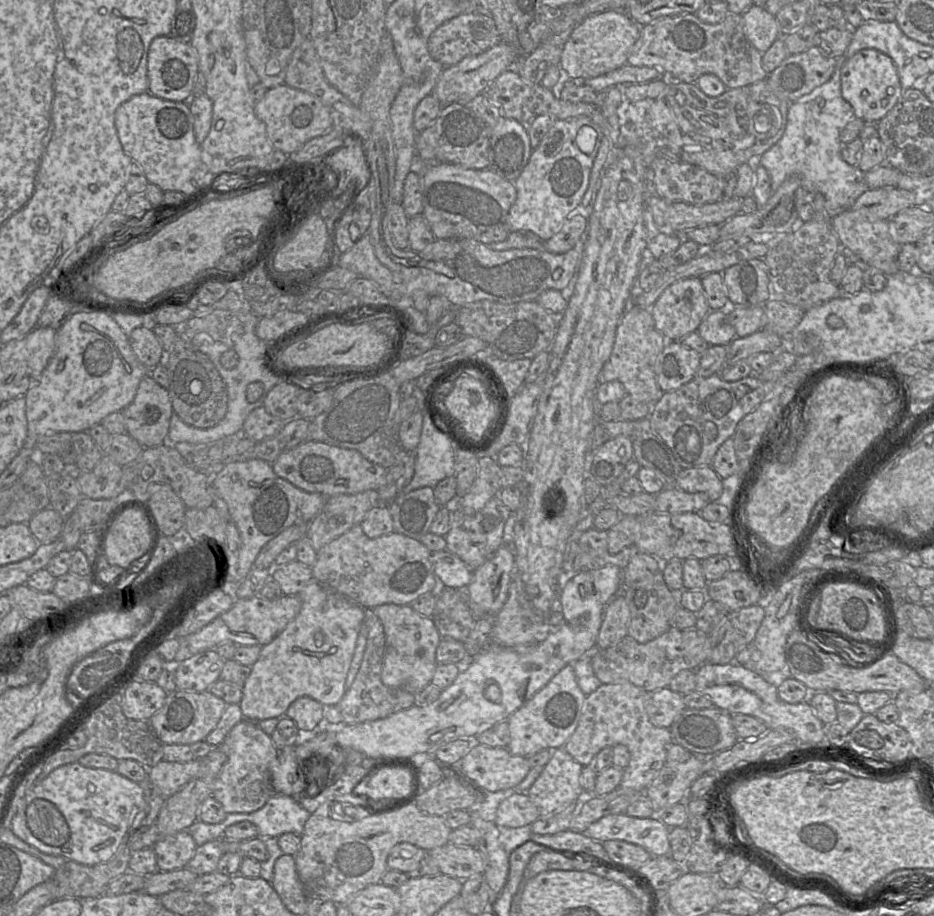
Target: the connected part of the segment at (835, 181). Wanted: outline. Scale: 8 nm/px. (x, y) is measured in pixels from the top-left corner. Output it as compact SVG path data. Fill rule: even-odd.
M834 72L827 82L791 103L783 136L755 162L768 171L772 193L776 192L789 177L797 177L809 195L816 193L824 195L829 212L839 213L851 209L856 199L869 189L864 179L864 172L858 166L849 165L841 156L843 144L840 141L840 133L854 118L852 106L842 97L841 72Z

